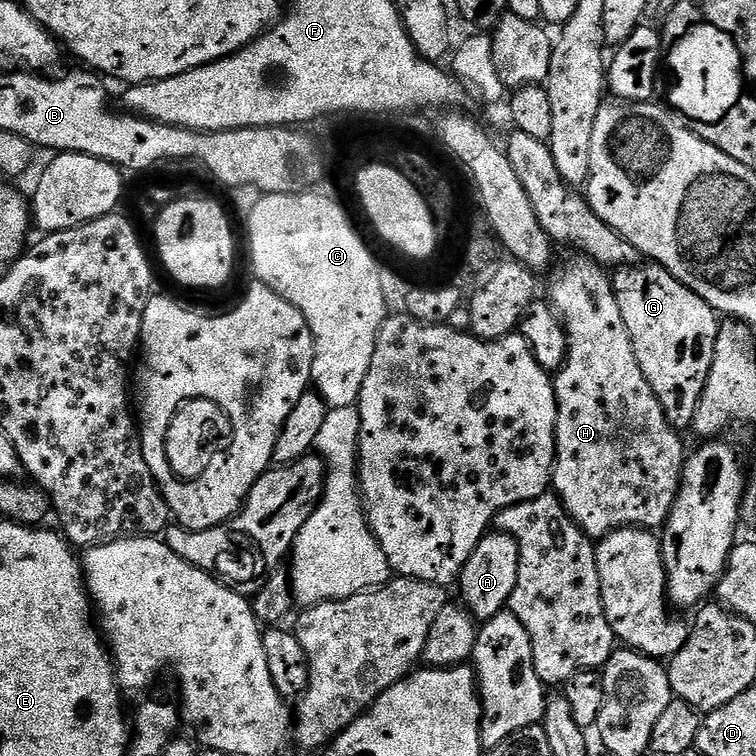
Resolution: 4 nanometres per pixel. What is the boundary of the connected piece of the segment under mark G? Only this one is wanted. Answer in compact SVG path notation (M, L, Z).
M644 267L619 269L612 276L612 289L618 298L618 307L622 309L626 330L630 330L634 358L638 358L638 366L642 366L642 374L646 374L646 382L650 382L650 390L654 390L673 428L688 430L694 422L700 395L706 386L710 366L714 362L714 346L718 342L721 321L718 319L717 312L701 296L694 294L694 290L690 290L682 282L678 282L678 278L674 278L665 268Z

